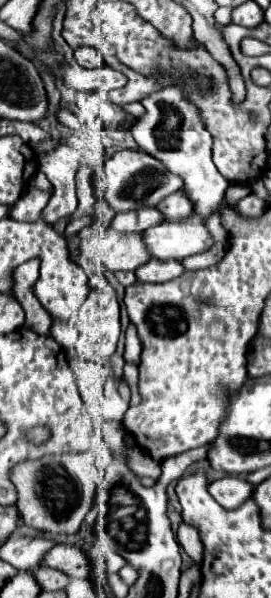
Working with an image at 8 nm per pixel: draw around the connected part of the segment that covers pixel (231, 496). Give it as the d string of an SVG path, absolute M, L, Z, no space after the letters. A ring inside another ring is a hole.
M227 476L221 480L215 480L209 486L209 494L223 506L223 508L237 508L253 494L253 486L239 478L239 476Z

